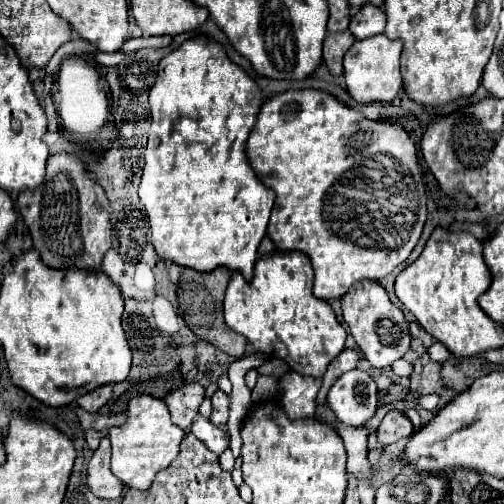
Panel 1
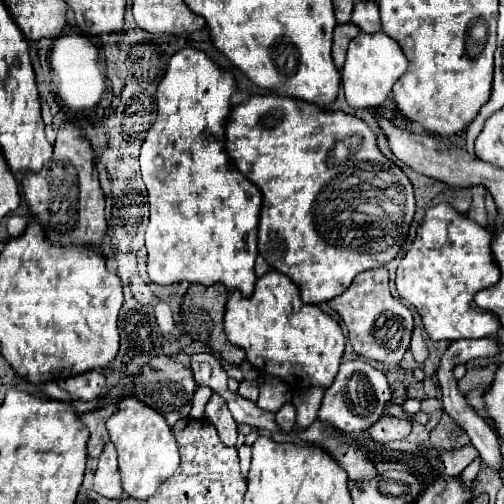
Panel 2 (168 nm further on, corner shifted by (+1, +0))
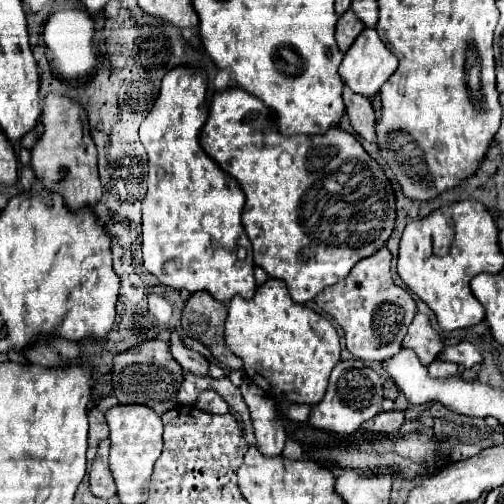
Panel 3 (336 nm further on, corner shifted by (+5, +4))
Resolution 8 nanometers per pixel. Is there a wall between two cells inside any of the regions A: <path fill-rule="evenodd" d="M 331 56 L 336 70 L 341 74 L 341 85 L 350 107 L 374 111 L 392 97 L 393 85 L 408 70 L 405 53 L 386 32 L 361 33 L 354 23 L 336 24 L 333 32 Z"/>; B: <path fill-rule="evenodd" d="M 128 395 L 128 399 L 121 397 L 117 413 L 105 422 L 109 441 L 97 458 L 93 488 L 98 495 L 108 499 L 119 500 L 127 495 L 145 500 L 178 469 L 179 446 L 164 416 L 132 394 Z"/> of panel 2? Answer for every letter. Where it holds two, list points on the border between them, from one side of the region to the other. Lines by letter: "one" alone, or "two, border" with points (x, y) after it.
A: two, border (360, 33), (347, 45), (340, 72)
B: two, border (109, 440), (116, 452), (116, 465), (125, 494)

